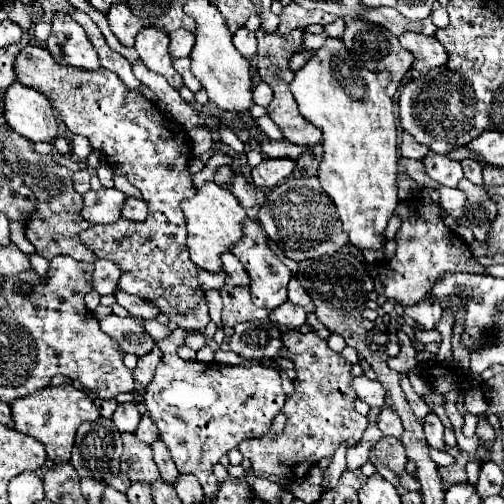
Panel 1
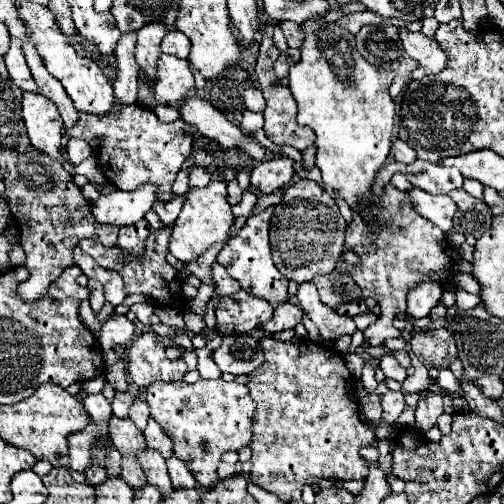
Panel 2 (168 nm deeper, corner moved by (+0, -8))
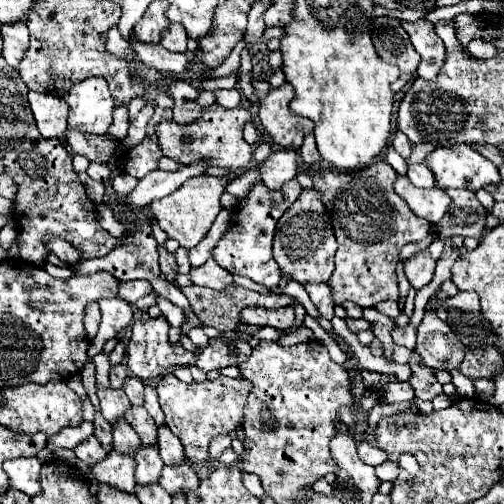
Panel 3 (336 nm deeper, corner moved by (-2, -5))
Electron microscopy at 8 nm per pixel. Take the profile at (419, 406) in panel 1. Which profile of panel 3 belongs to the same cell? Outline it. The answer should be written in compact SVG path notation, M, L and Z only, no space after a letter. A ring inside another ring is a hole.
M364 309L364 319L368 319L374 325L372 331L374 331L376 339L380 339L380 343L382 343L384 357L388 361L394 361L392 353L394 353L394 347L396 345L394 345L394 341L390 337L390 331L395 327L394 319L392 317L386 317L386 315L382 315L382 313L374 311L374 309Z

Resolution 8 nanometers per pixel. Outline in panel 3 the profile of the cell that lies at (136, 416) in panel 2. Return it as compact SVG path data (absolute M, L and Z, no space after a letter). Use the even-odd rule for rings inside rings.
M128 377L128 381L124 383L124 391L132 405L144 405L144 385L140 379Z

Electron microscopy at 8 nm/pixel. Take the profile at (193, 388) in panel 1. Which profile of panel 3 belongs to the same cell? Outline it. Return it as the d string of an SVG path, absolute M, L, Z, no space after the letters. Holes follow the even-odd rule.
M172 373L158 379L156 391L160 397L160 407L166 415L166 425L182 441L186 459L192 465L200 467L208 461L208 447L210 447L212 439L216 439L220 435L232 435L238 429L242 429L242 423L244 423L242 411L244 411L250 389L252 389L250 381L246 381L242 377L230 379L224 375L220 375L214 381L206 379L202 383L182 383Z

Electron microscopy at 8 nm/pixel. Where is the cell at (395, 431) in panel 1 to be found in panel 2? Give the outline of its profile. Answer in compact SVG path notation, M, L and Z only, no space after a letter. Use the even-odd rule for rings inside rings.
M388 390L388 392L382 396L382 408L384 408L384 422L396 424L398 416L400 416L402 410L406 408L404 394L402 394L402 392L392 392L392 390Z

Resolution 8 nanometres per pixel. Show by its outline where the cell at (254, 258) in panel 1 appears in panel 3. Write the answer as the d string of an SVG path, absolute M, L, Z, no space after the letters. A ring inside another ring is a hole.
M288 181L282 189L272 191L268 189L264 183L258 183L244 201L240 201L234 209L232 215L232 225L230 229L224 233L224 237L218 241L216 249L212 251L214 259L232 275L242 275L248 277L256 283L266 285L268 289L276 289L280 285L280 269L272 257L272 237L274 237L274 227L278 223L278 219L282 217L282 213L288 209L288 205L292 205L296 201L296 197L300 195L302 187L298 185L298 181Z

